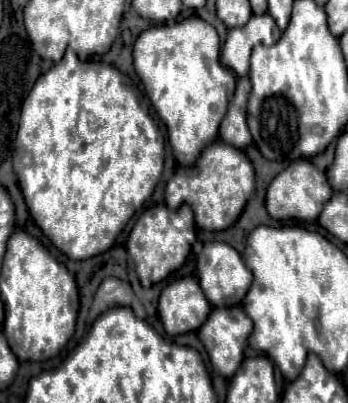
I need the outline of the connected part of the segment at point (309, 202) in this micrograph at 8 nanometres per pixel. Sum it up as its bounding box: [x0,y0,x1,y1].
[267,159,331,221]

